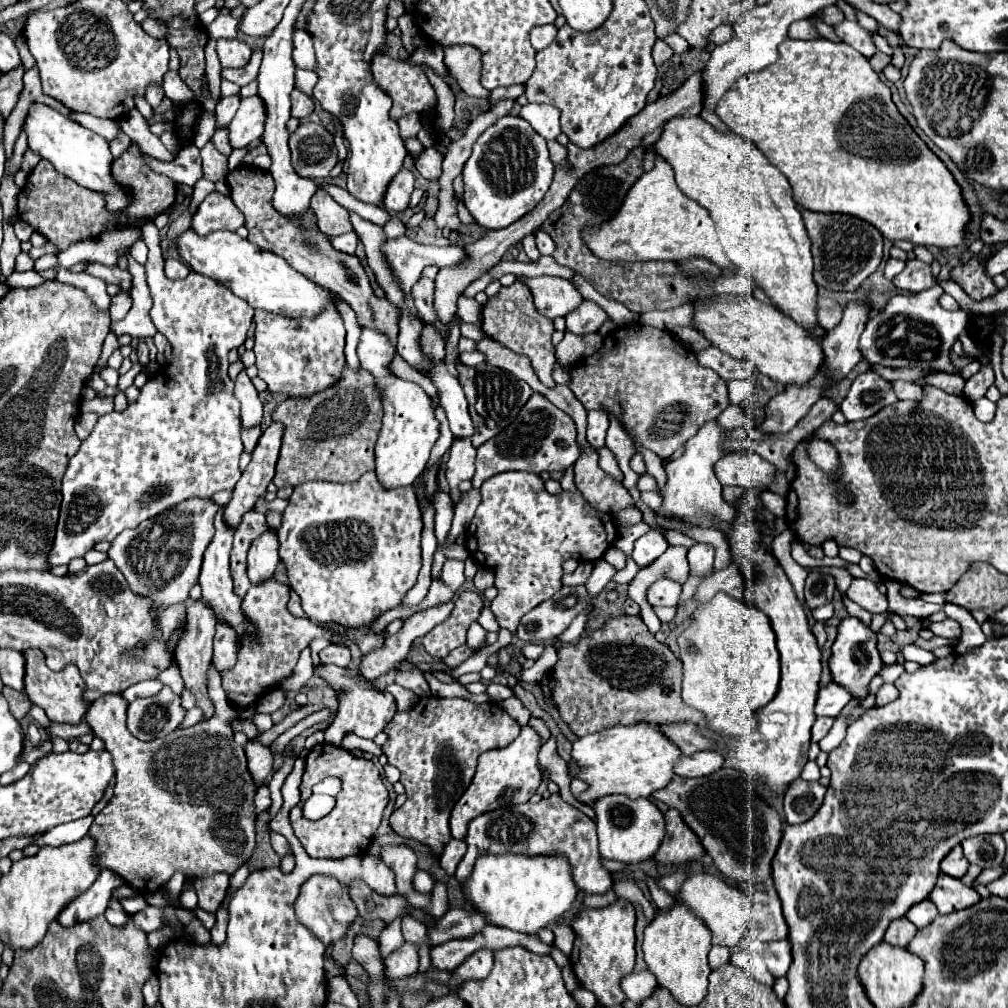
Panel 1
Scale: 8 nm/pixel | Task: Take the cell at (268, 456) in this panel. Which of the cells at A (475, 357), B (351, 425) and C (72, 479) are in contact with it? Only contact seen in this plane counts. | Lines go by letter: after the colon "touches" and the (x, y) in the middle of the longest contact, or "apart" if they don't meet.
A: apart
B: touches (279, 449)
C: touches (238, 480)

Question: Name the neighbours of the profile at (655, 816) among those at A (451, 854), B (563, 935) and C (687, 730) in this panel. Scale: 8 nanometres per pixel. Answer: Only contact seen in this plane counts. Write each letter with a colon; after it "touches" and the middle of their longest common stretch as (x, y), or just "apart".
A: apart
B: apart
C: apart

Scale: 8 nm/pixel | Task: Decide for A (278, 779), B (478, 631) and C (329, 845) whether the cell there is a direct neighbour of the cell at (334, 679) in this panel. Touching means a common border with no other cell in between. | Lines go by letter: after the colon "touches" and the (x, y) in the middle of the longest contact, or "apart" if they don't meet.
A: apart
B: apart
C: touches (331, 743)

